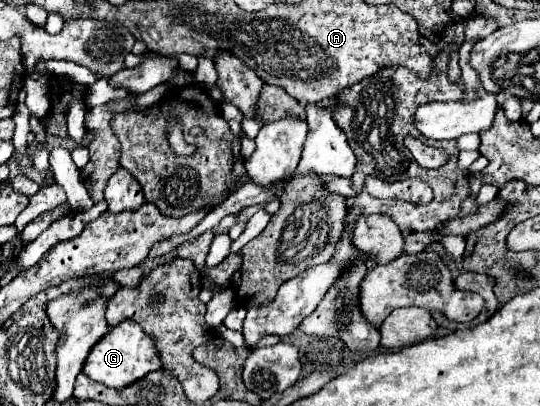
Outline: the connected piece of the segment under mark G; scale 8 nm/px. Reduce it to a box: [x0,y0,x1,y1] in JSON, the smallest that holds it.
[83,319,161,389]

